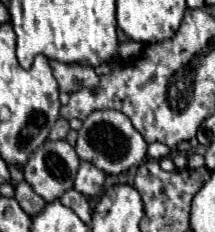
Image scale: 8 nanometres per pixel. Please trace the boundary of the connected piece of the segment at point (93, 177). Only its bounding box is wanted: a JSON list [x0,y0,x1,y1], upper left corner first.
[74,162,106,198]

